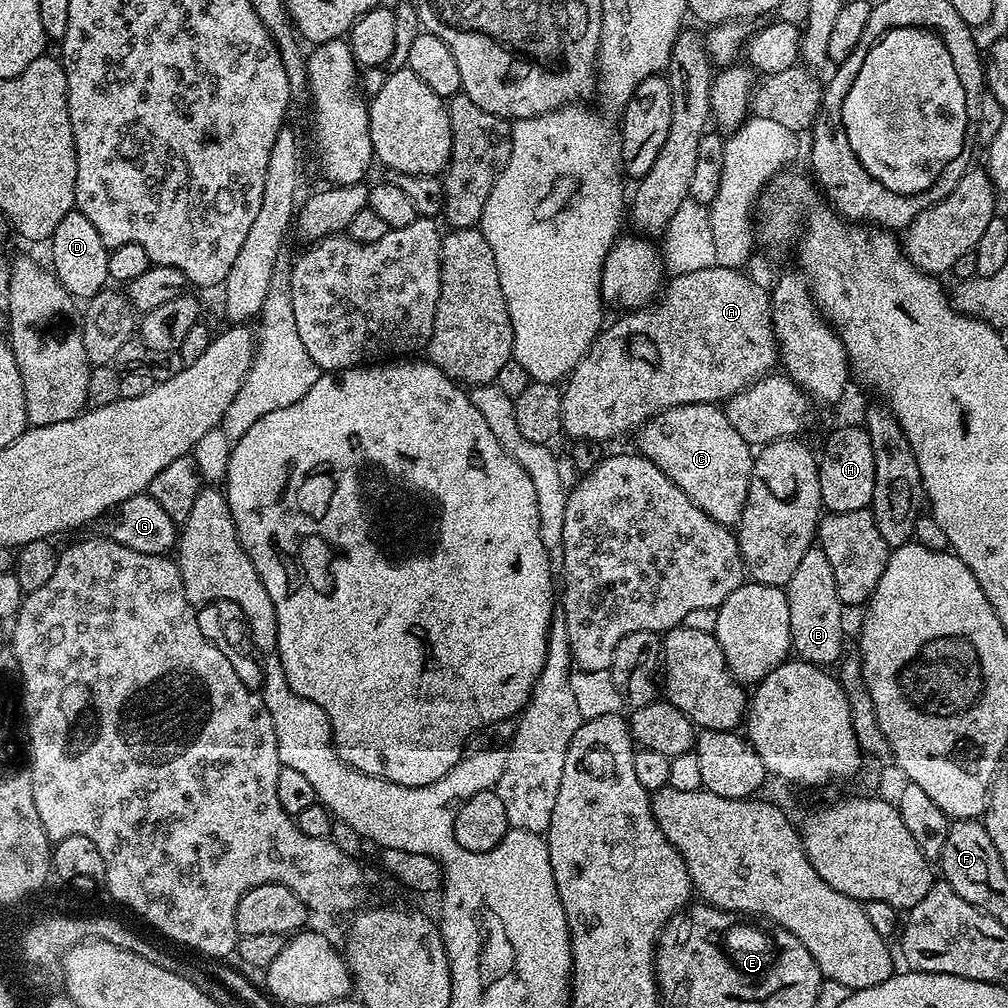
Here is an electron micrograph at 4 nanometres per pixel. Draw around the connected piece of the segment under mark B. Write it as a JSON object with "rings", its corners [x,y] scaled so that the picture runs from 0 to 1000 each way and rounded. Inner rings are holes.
{"rings":[[[813,542],[804,543],[800,550],[796,550],[796,558],[788,564],[780,586],[784,597],[786,647],[801,659],[828,660],[838,646],[836,643],[839,603],[831,593],[831,585],[827,585],[827,565]]]}

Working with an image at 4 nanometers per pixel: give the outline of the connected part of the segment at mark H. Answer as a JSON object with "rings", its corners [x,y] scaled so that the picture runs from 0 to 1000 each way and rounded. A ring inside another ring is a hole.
{"rings":[[[856,423],[850,425],[829,425],[817,437],[817,445],[813,445],[812,482],[813,483],[814,501],[822,509],[842,508],[843,506],[855,506],[864,501],[867,494],[867,442],[863,442],[863,431]]]}

